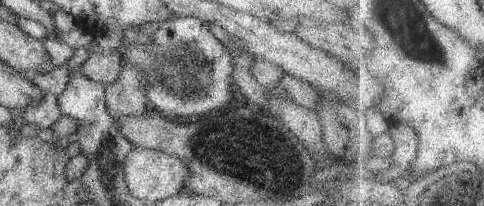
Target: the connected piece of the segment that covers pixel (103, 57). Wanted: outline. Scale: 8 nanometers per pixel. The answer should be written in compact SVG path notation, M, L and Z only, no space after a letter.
M103 44L80 67L81 75L90 82L101 84L104 88L119 77L122 65L117 51L107 49Z

